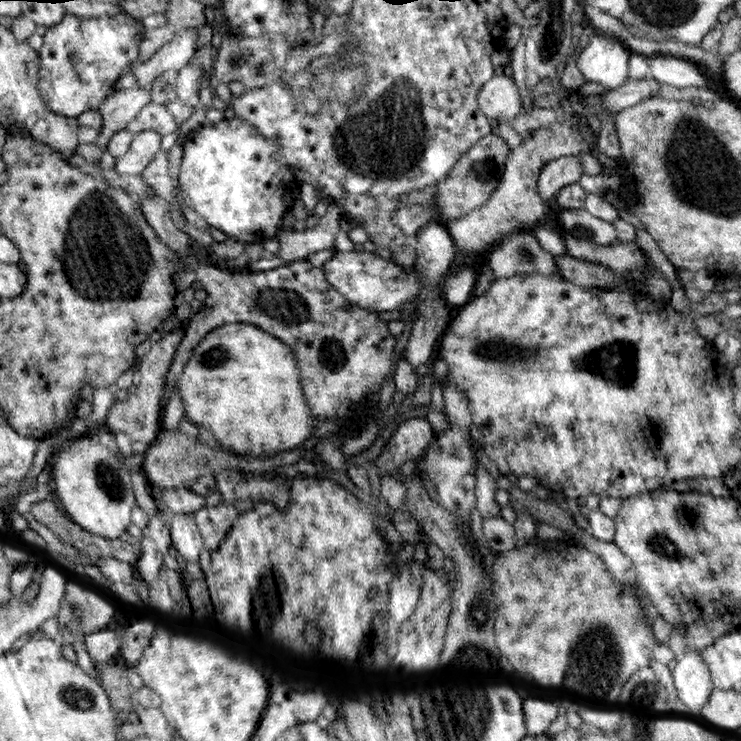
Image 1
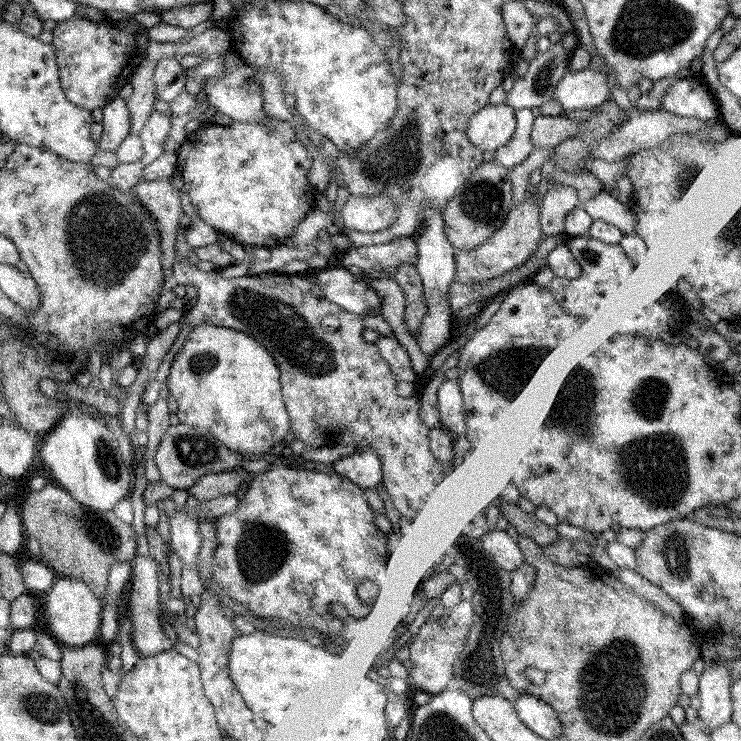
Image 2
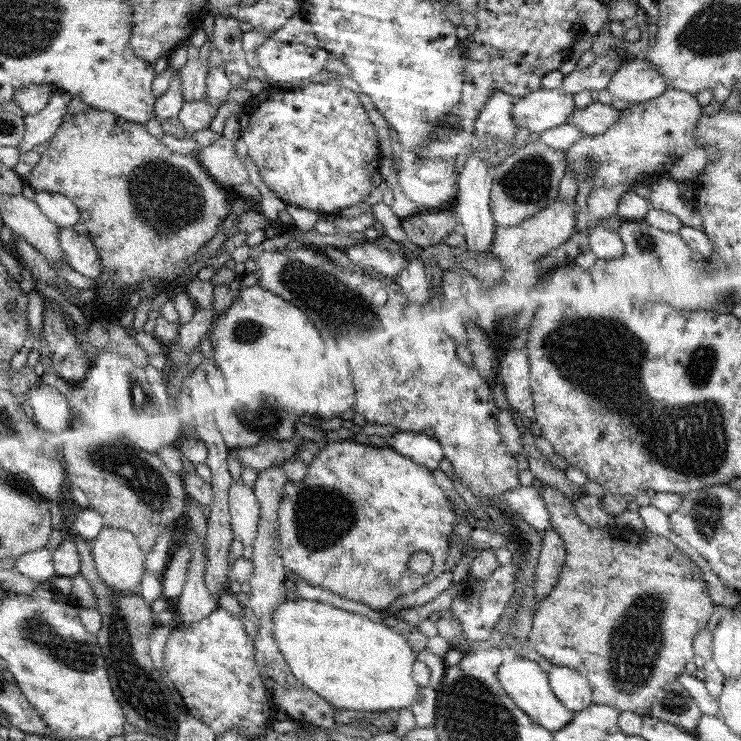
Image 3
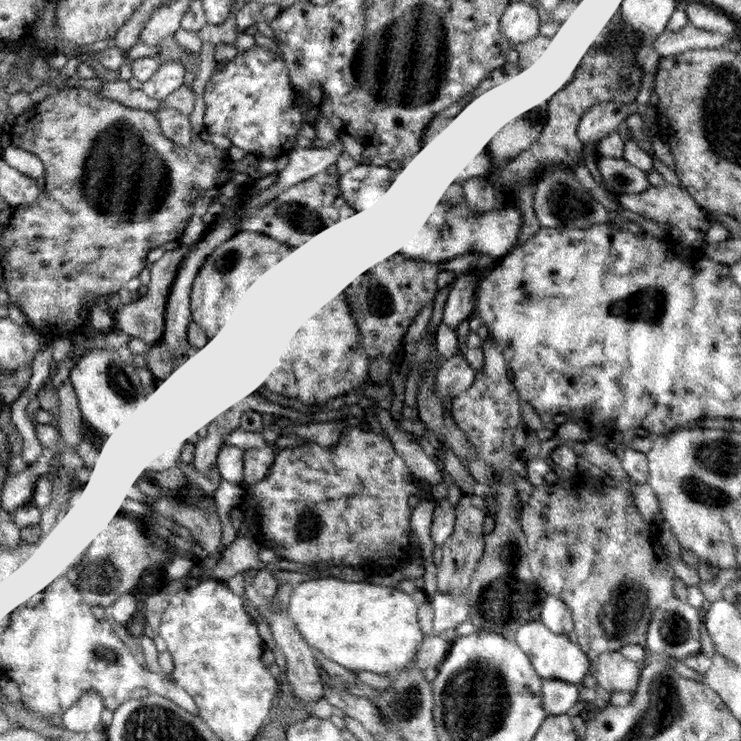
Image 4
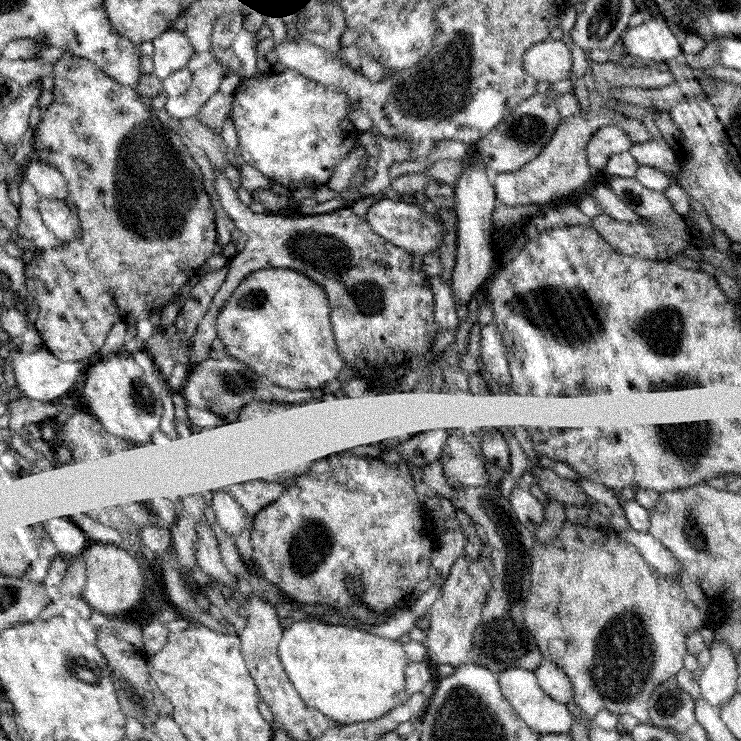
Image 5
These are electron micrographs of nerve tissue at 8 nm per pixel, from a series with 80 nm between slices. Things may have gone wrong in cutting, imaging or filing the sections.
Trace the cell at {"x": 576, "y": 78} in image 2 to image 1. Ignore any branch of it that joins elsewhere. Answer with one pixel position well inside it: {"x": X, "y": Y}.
{"x": 605, "y": 60}

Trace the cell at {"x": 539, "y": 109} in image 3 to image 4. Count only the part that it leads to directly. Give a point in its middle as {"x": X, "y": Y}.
{"x": 520, "y": 21}

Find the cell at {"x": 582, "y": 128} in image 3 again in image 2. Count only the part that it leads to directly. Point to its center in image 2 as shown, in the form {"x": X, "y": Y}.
{"x": 547, "y": 132}

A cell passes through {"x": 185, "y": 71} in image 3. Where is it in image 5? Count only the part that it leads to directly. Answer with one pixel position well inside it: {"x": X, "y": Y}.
{"x": 200, "y": 17}

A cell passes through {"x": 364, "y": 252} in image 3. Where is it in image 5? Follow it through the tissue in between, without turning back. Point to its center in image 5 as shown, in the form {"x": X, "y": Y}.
{"x": 404, "y": 225}

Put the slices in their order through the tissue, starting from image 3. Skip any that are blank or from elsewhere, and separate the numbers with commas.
3, 2, 5, 1, 4

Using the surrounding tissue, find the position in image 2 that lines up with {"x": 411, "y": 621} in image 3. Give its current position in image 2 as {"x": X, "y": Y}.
{"x": 381, "y": 664}

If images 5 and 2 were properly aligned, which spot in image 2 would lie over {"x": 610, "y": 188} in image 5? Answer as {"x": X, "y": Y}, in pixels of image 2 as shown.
{"x": 567, "y": 250}

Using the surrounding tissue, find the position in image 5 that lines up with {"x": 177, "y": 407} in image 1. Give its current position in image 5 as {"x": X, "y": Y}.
{"x": 216, "y": 342}

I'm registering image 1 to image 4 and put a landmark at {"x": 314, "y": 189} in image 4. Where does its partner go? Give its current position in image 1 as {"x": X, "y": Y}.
{"x": 303, "y": 276}

